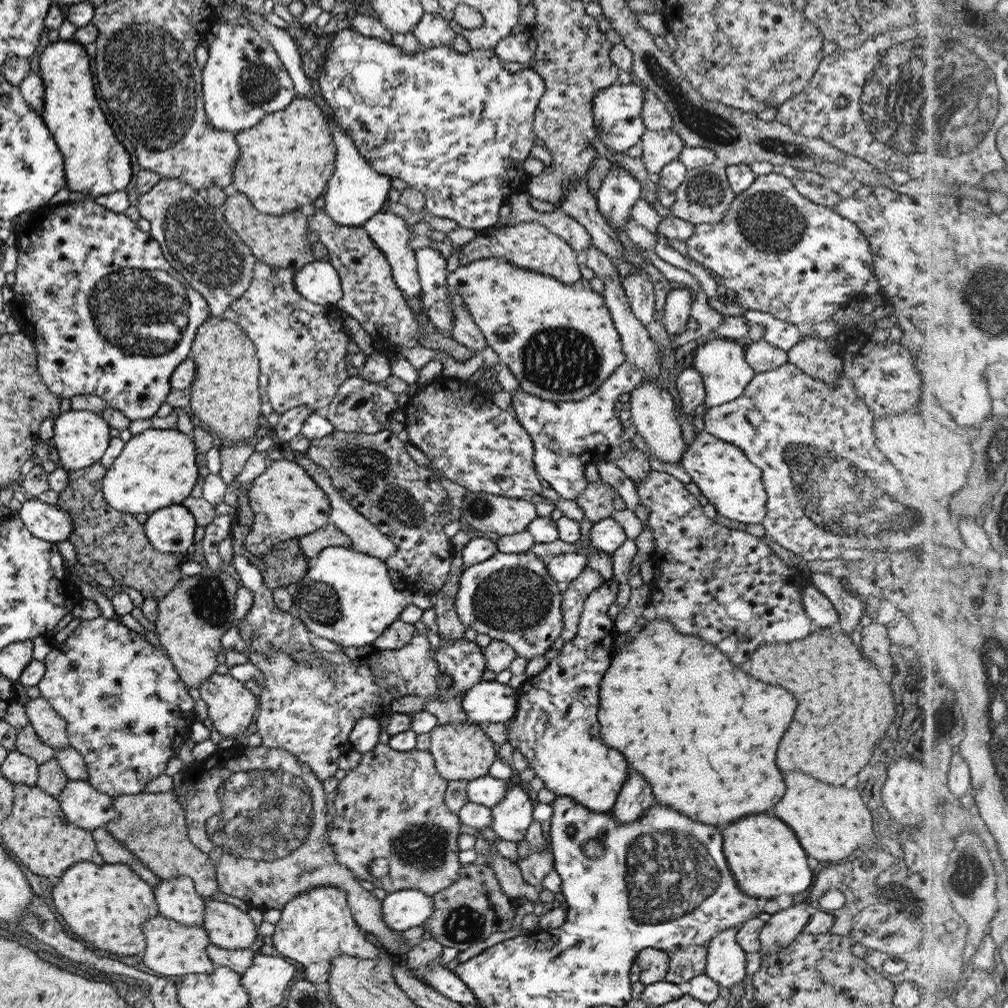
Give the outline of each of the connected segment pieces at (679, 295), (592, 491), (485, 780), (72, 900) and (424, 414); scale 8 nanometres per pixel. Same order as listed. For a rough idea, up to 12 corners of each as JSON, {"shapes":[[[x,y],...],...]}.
{"shapes":[[[685,286],[667,292],[661,322],[667,334],[679,334],[693,299]],[[587,483],[575,503],[592,523],[613,509],[614,488]],[[485,774],[467,781],[467,800],[490,809],[507,780]],[[73,864],[51,900],[77,936],[133,956],[157,914],[121,864]],[[434,377],[401,409],[408,442],[466,491],[533,501],[511,410]]]}

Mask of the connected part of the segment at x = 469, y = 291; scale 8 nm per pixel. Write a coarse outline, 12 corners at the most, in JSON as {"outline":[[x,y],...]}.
{"outline":[[500,258],[446,285],[519,388],[579,401],[625,360],[604,298]]}

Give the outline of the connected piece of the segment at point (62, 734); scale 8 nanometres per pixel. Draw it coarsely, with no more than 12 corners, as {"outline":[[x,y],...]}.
{"outline":[[30,698],[28,724],[53,750],[70,746],[65,721],[44,698]]}

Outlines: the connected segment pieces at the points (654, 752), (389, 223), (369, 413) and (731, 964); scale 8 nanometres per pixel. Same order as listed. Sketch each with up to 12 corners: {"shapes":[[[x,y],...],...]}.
{"shapes":[[[651,617],[598,682],[605,746],[725,826],[783,796],[795,698]],[[382,210],[362,227],[384,253],[403,298],[417,298],[420,284],[412,226]],[[348,376],[321,412],[335,431],[388,430],[385,386]],[[735,927],[706,947],[704,973],[720,988],[745,976]]]}

